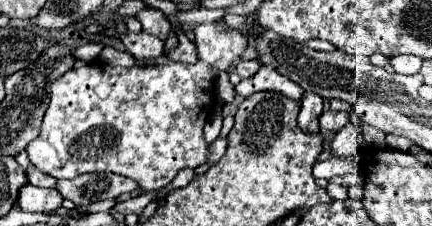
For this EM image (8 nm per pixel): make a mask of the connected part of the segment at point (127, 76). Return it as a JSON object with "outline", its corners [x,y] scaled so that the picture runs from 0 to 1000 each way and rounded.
{"outline":[[[477,97],[477,106],[458,106],[449,124],[449,195],[454,195],[454,230],[458,230],[458,274],[454,283],[417,283],[417,274],[380,274],[380,283],[366,283],[366,292],[306,292],[306,301],[287,301],[287,292],[255,292],[255,283],[241,283],[241,274],[227,274],[227,283],[208,283],[208,292],[190,292],[181,301],[176,319],[153,319],[148,336],[139,336],[130,363],[120,363],[120,442],[116,442],[116,469],[102,504],[102,540],[97,540],[97,584],[83,619],[74,619],[60,655],[65,690],[69,690],[69,717],[97,752],[102,770],[116,770],[125,788],[171,788],[171,779],[185,779],[194,761],[264,761],[264,770],[282,770],[292,788],[306,788],[310,805],[319,805],[319,832],[347,850],[347,841],[370,841],[380,823],[389,823],[407,770],[421,752],[421,743],[458,743],[468,726],[481,717],[481,681],[486,681],[486,646],[481,628],[472,619],[472,593],[468,593],[468,566],[477,549],[477,522],[481,522],[481,496],[491,478],[491,451],[495,434],[486,416],[495,416],[495,354],[505,345],[509,319],[528,310],[532,283],[569,221],[574,204],[574,177],[560,142],[532,124],[523,97]]]}

